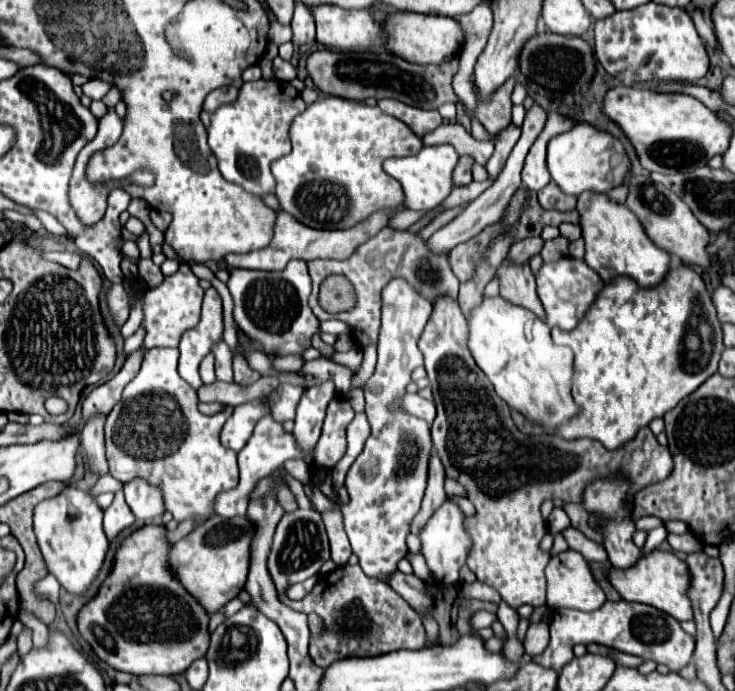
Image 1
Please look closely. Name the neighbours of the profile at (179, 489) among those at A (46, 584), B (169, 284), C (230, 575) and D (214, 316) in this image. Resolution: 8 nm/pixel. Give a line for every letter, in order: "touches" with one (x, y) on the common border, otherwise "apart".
A: apart
B: touches (162, 347)
C: touches (205, 520)
D: touches (181, 376)

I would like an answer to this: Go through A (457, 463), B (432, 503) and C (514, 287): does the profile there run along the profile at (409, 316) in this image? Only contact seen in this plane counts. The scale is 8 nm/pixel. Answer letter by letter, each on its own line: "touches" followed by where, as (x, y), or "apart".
A: touches (421, 335)
B: touches (423, 493)
C: apart

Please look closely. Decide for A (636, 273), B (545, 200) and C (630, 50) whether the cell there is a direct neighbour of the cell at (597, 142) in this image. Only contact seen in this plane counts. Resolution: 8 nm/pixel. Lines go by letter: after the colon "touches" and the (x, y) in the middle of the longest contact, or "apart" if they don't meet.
A: touches (592, 190)
B: touches (561, 188)
C: apart

